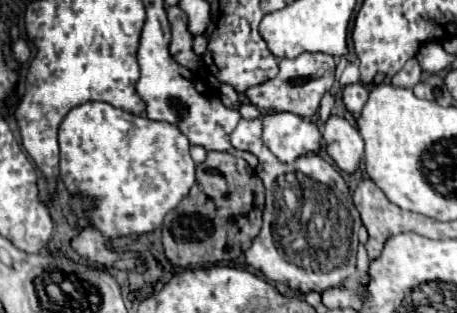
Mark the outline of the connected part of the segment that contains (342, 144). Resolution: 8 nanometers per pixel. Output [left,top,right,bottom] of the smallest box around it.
[323,116,363,174]

